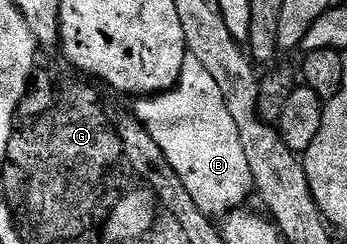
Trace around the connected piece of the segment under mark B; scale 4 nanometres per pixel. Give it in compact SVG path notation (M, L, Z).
M188 57L184 61L184 69L176 86L157 97L139 98L135 103L138 104L132 109L132 115L146 127L156 145L164 149L164 157L168 157L172 169L179 174L184 189L188 190L192 201L195 201L202 211L228 213L245 204L243 202L254 191L252 169L249 168L236 121L232 121L232 113L228 113L228 105L224 105L224 93L220 93L216 81L212 81L212 73L208 73L208 69L200 65L200 61Z

